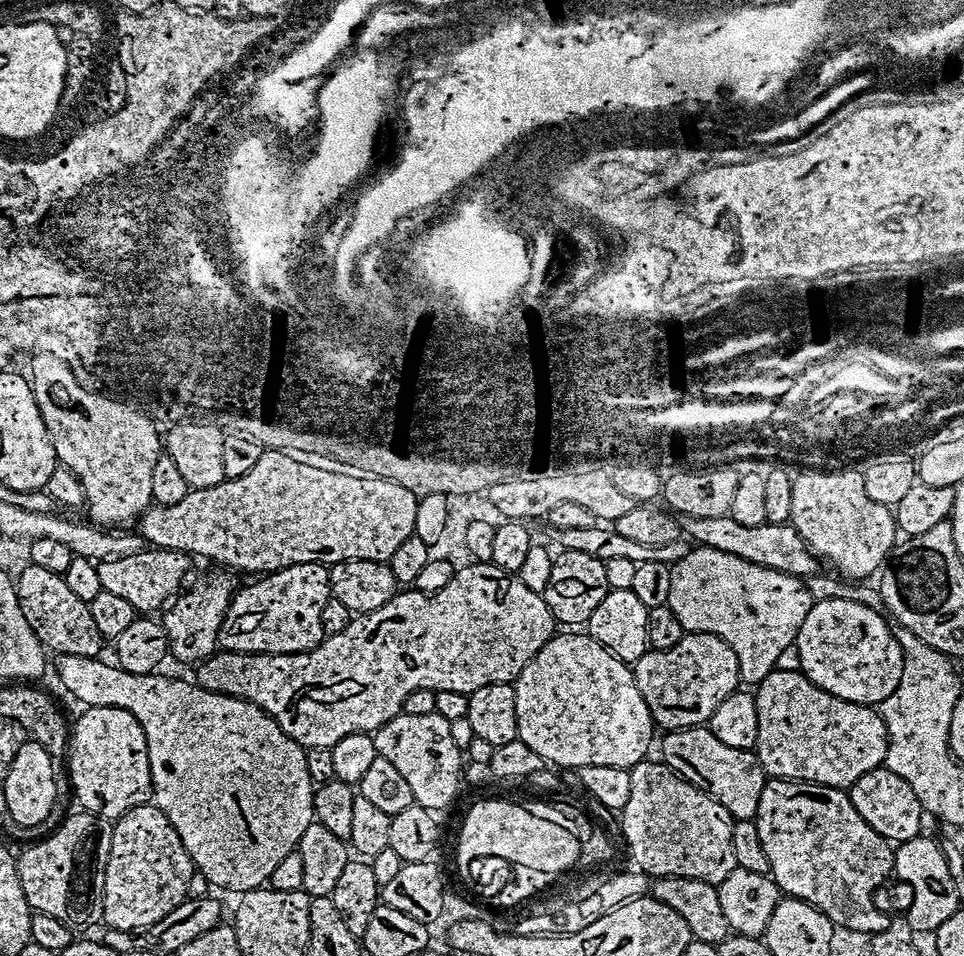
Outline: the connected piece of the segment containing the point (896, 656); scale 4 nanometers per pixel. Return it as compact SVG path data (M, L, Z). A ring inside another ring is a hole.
M817 600L796 635L800 671L822 690L846 702L879 706L894 693L902 678L903 652L888 629L888 621L858 602Z

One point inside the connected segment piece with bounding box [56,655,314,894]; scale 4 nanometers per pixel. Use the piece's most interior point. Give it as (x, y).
(236, 787)

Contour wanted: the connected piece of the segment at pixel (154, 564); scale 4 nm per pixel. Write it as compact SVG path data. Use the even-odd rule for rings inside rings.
M148 546L138 554L130 554L128 558L99 562L96 569L98 576L102 578L105 592L126 598L126 602L130 602L130 606L134 606L137 613L152 614L155 613L152 612L155 608L163 609L185 587L188 563L189 557L183 552L171 552L168 548Z

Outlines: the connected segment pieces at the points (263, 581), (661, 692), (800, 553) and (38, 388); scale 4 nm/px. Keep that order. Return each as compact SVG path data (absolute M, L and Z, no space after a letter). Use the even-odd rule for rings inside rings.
M306 562L305 564L295 564L289 568L279 568L276 572L269 572L261 575L253 584L248 584L244 589L237 591L233 595L232 601L228 603L228 612L224 615L224 621L220 627L219 647L225 652L271 652L273 656L285 656L291 652L309 652L311 648L316 647L324 639L324 627L322 626L322 610L326 607L326 602L332 599L332 583L328 577L330 568L326 564L315 564Z
M689 632L674 646L642 654L634 671L653 721L664 730L707 725L714 710L741 683L740 663L734 650L722 638L705 632Z
M730 514L718 518L680 516L679 521L683 535L701 548L722 550L722 554L734 554L734 558L746 558L746 562L754 562L758 566L766 566L770 570L778 570L791 576L805 578L818 572L816 553L808 547L808 543L800 537L791 523L765 522L758 526L742 526L742 522L734 522Z
M59 355L55 360L44 360L44 372L30 374L32 393L48 432L52 435L56 459L80 479L80 484L85 488L86 511L92 515L89 517L94 524L122 526L122 518L139 521L154 500L152 484L162 460L162 436L156 433L156 428L152 425L153 417L147 411L131 403L123 404L112 396L103 396L100 392L83 388L65 360Z

